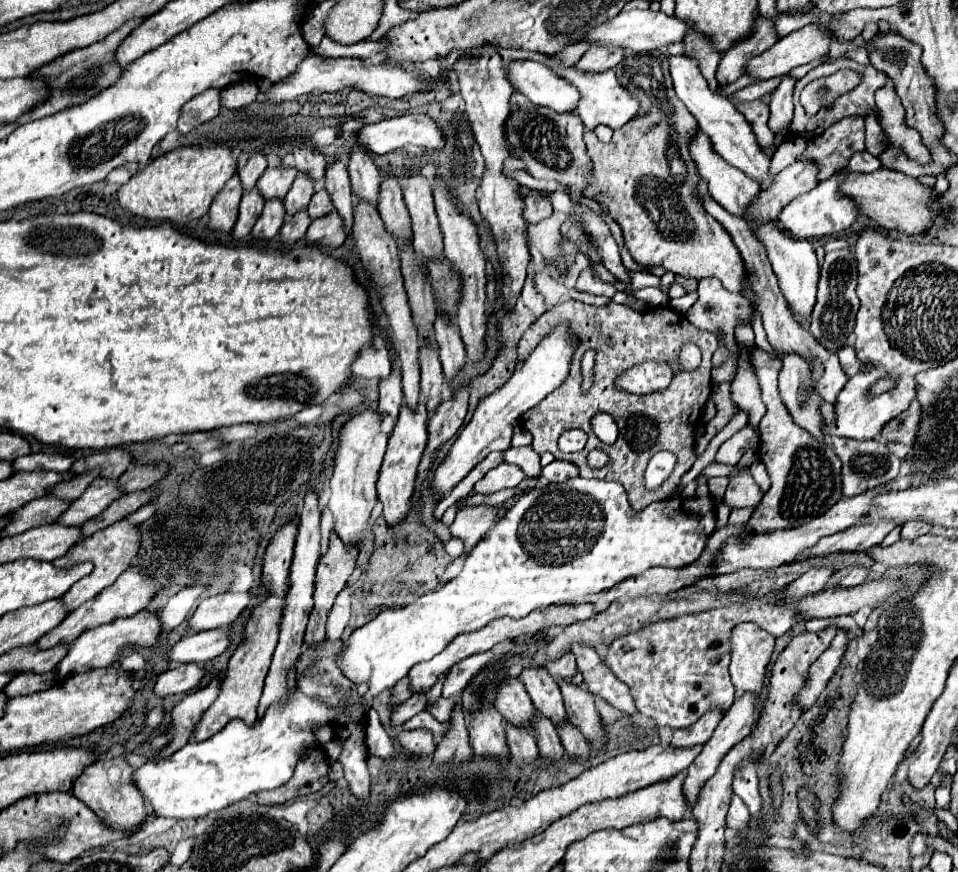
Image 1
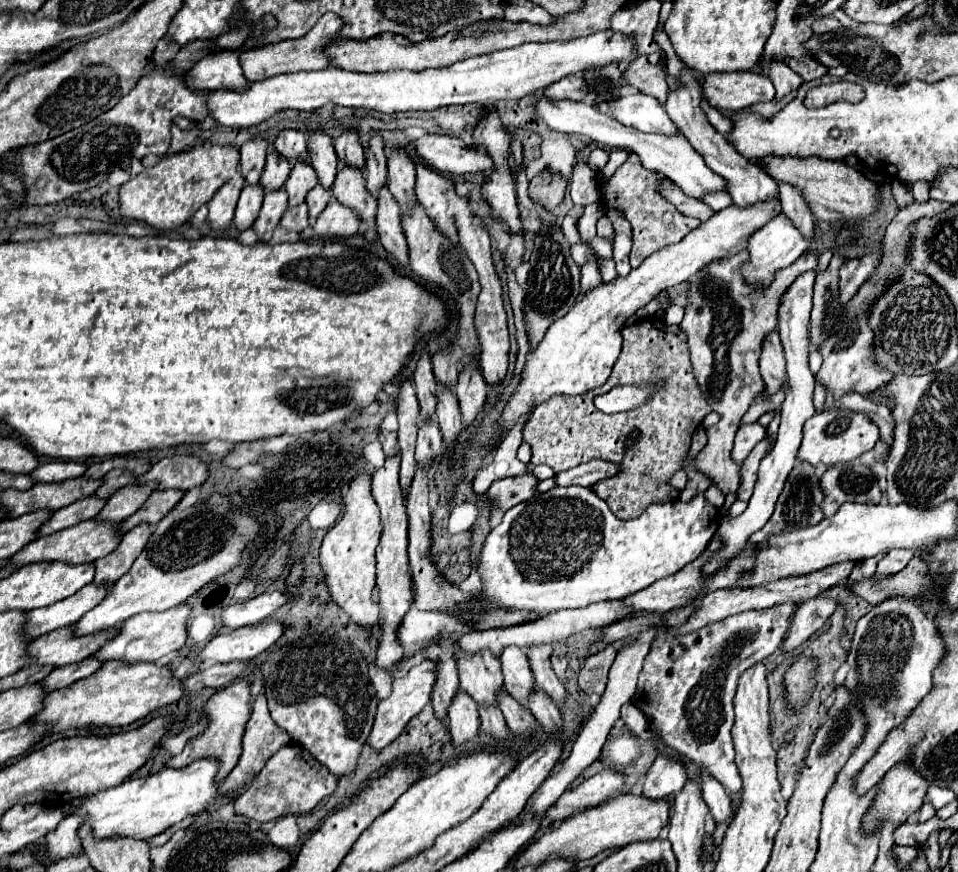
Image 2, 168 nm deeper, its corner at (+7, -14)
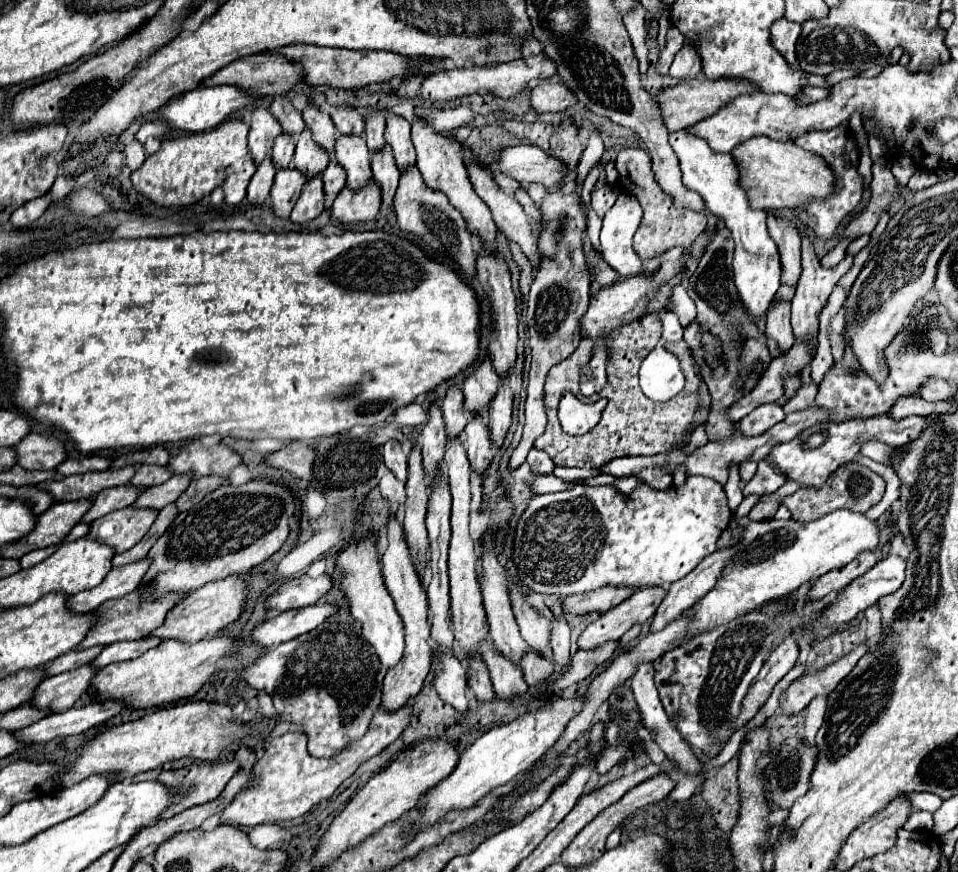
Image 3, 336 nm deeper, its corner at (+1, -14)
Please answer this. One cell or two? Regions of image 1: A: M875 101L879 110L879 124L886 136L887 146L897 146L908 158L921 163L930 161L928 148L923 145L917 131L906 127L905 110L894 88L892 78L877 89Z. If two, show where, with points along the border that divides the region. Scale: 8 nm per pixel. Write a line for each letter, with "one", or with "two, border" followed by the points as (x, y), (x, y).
A: one

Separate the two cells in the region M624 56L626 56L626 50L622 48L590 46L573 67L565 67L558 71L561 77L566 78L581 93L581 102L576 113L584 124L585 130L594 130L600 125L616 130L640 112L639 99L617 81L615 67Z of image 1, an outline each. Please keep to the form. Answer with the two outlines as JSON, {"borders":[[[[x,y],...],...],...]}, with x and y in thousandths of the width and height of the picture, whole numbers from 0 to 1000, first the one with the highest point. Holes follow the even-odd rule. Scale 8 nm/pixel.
{"borders":[[[[616,53],[598,77],[606,84],[629,84],[642,80],[651,64],[653,64],[653,57],[649,55]]],[[[595,76],[586,79],[582,84],[602,100],[603,106],[606,107],[606,117],[601,130],[610,142],[611,149],[620,149],[626,143],[643,149],[668,128],[667,114],[644,93],[642,80],[621,85],[606,84],[600,77]]]]}

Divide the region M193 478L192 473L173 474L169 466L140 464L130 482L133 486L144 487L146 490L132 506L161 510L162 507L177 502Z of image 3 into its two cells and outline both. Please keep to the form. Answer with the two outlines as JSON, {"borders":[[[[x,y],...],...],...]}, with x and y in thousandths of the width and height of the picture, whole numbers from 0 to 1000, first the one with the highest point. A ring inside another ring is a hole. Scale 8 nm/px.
{"borders":[[[[146,532],[136,553],[139,557],[154,560],[172,554],[180,545],[176,534]]],[[[200,542],[182,544],[172,554],[152,560],[147,565],[147,569],[143,571],[143,575],[138,577],[138,580],[168,585],[169,581],[185,576],[190,564],[193,564],[194,560],[197,560],[197,555],[200,554],[201,548],[203,544]]]]}

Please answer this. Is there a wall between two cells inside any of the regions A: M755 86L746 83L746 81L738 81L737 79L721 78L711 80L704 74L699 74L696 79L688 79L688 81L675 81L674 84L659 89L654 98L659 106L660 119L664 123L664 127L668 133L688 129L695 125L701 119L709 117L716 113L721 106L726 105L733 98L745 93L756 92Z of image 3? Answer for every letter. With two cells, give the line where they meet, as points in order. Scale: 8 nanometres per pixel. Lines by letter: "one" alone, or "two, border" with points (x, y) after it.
A: one

